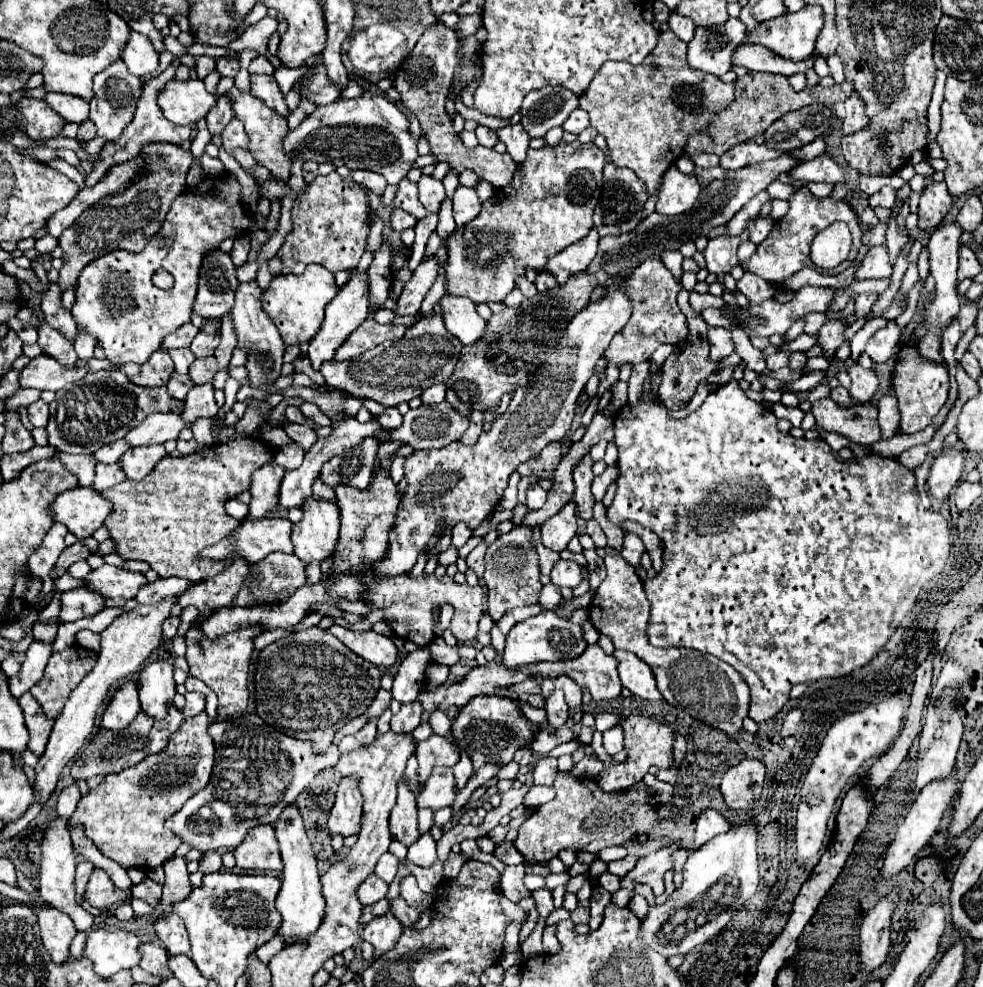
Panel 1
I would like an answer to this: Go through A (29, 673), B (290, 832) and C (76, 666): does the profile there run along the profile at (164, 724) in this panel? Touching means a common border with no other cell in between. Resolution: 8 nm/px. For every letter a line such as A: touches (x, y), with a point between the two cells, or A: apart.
A: apart
B: apart
C: apart

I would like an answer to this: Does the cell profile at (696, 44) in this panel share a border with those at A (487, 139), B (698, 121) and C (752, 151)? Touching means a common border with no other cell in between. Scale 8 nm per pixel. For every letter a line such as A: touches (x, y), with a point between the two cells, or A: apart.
A: apart
B: touches (694, 67)
C: apart

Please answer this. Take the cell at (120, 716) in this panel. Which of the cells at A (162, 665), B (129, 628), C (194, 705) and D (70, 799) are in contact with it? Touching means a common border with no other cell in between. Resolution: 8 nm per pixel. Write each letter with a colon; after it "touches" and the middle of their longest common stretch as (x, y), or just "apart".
A: touches (138, 696)
B: touches (116, 687)
C: apart
D: apart

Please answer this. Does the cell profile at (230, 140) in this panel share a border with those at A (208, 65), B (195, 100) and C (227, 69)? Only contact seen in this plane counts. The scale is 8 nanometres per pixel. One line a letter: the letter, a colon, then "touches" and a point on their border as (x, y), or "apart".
A: apart
B: apart
C: apart

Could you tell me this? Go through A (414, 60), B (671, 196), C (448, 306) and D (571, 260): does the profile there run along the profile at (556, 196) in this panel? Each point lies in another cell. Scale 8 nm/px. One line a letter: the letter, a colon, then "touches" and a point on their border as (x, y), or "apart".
A: touches (511, 179)
B: apart
C: touches (462, 295)
D: touches (566, 247)

